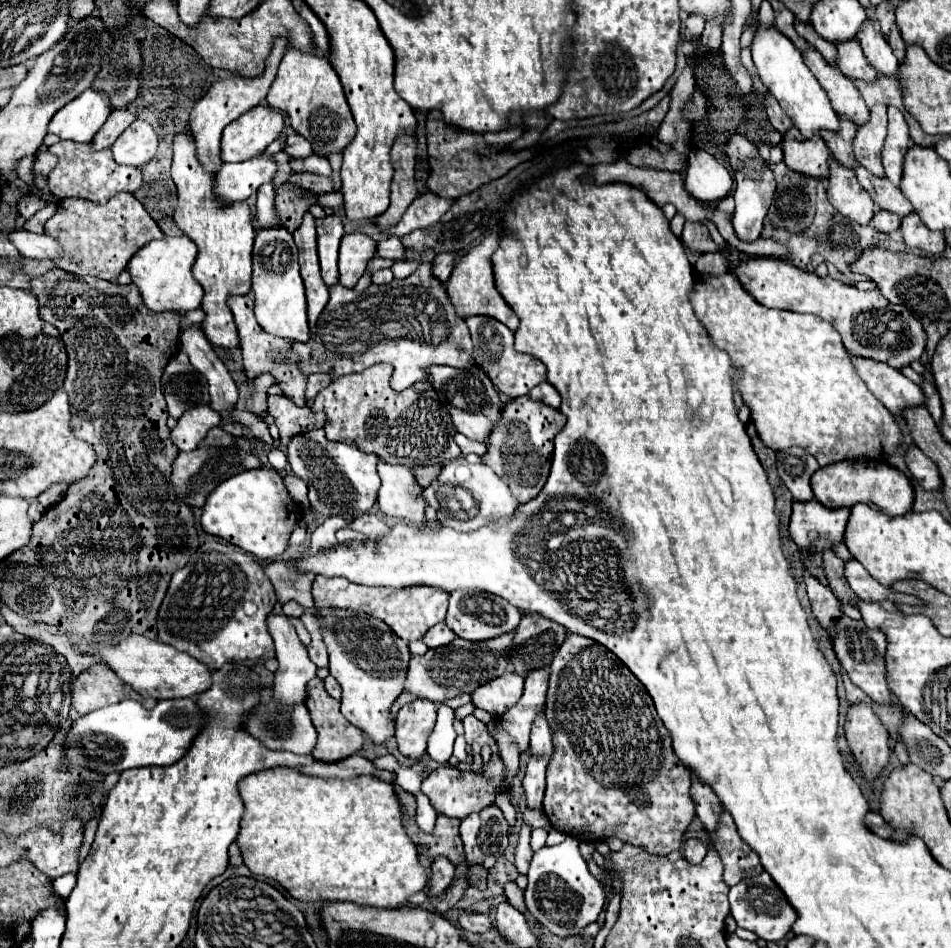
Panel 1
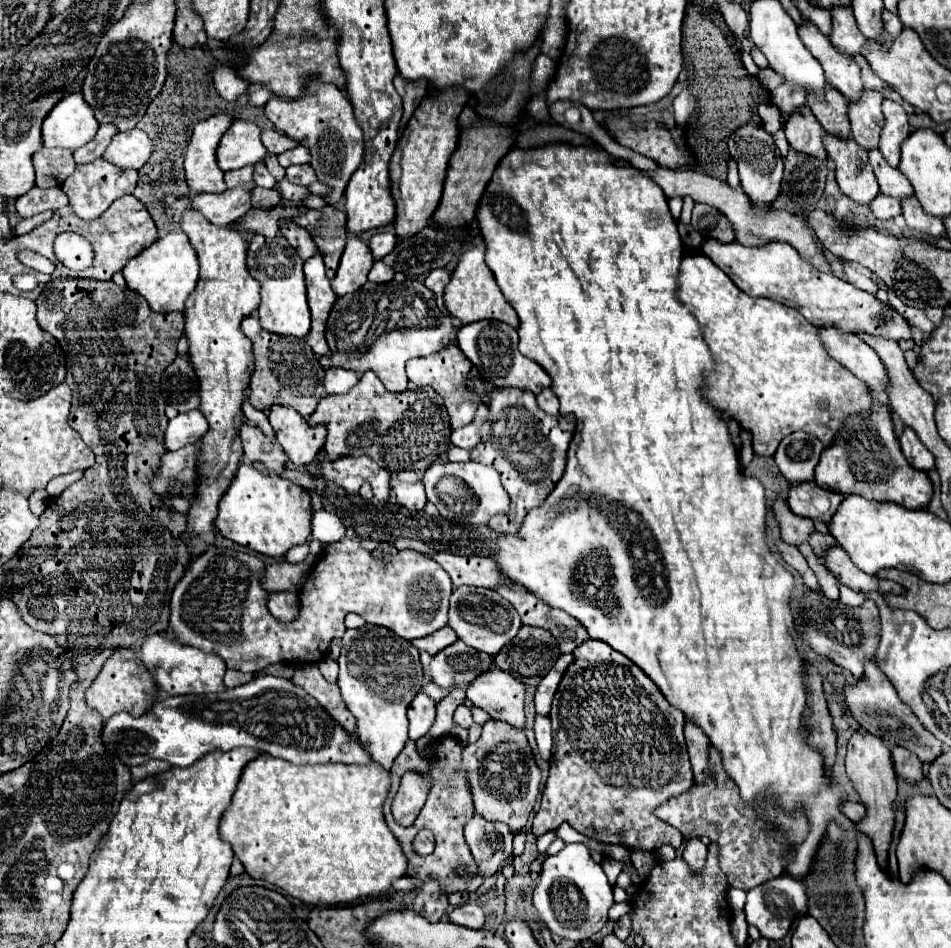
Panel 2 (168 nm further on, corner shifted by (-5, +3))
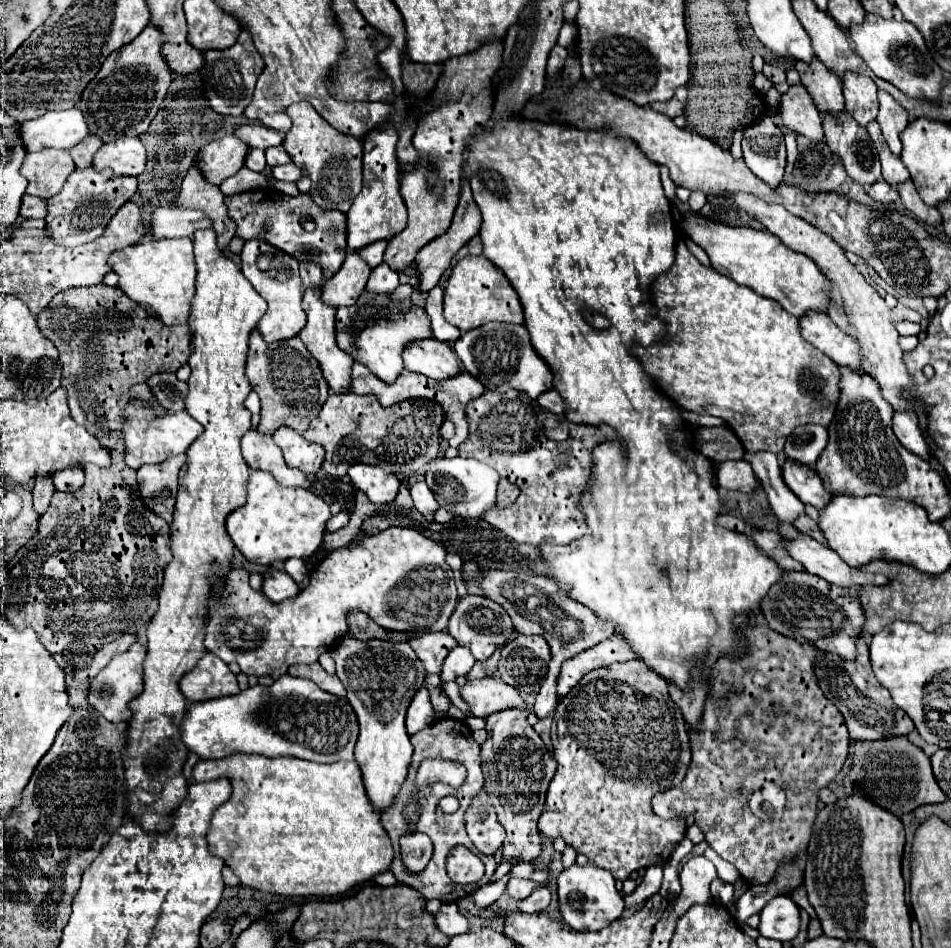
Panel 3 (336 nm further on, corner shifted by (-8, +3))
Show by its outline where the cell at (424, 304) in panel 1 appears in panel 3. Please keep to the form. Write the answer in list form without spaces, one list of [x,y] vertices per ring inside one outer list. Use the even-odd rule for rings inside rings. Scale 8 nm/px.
[[[362,292],[358,302],[348,308],[338,308],[336,312],[336,342],[346,350],[356,362],[364,364],[372,374],[376,374],[386,384],[392,384],[402,372],[402,350],[410,340],[428,338],[430,318],[422,308],[412,306],[406,314],[400,312],[400,304],[392,302],[390,294],[370,294]]]

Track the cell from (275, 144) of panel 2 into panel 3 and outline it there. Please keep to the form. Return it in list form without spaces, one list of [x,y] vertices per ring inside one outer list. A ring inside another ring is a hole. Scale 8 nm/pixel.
[[[244,124],[234,130],[234,136],[238,136],[242,142],[246,142],[250,148],[266,150],[270,146],[280,146],[282,136],[276,130],[270,130],[260,124]]]

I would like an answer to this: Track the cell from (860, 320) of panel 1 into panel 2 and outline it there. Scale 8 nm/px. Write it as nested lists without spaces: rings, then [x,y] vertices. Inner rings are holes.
[[[707,240],[701,252],[709,256],[745,294],[753,298],[769,298],[799,310],[809,322],[819,328],[837,328],[845,334],[887,336],[889,340],[911,340],[911,324],[891,304],[881,302],[875,294],[865,292],[831,272],[819,272],[805,262],[791,244],[773,242],[761,248],[747,248],[739,242],[721,244]]]

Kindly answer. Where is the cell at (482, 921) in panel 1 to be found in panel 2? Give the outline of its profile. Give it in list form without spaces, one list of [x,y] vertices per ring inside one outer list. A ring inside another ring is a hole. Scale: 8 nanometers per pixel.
[[[463,904],[463,906],[457,906],[453,908],[449,914],[447,914],[447,920],[455,922],[455,924],[461,924],[465,928],[473,928],[473,930],[479,930],[483,928],[485,924],[485,914],[481,910],[479,904]]]

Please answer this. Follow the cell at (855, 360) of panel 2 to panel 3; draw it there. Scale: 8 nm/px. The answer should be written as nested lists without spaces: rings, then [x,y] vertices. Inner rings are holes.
[[[806,312],[806,316],[798,318],[798,324],[802,338],[814,344],[838,366],[860,370],[862,356],[858,342],[852,336],[838,332],[838,326],[826,316],[826,312]]]

